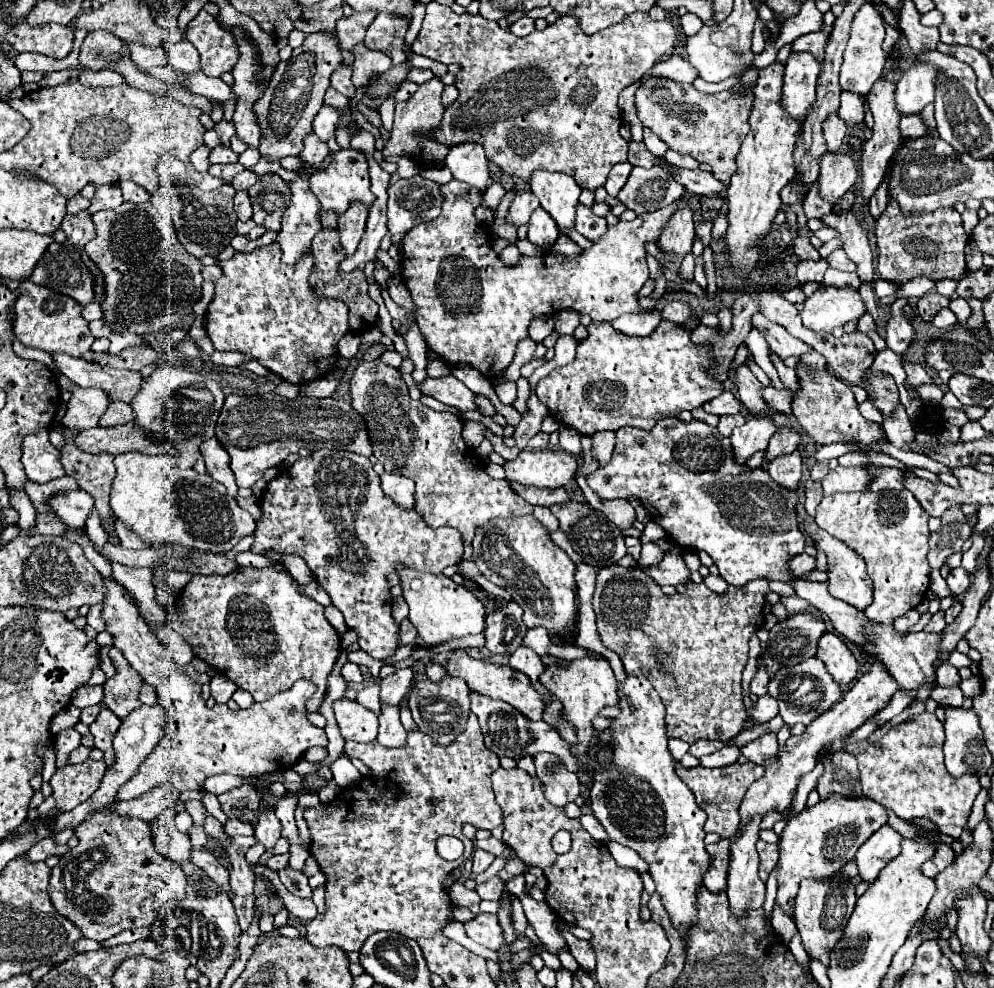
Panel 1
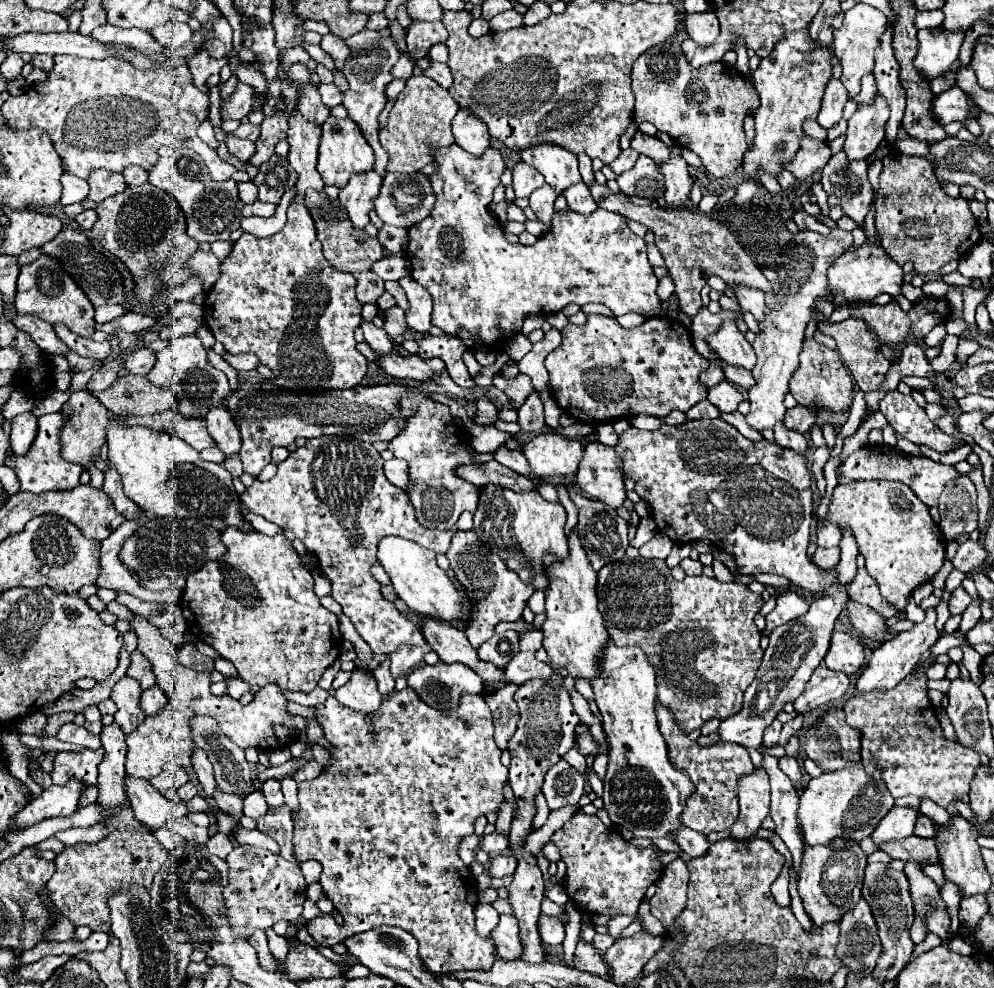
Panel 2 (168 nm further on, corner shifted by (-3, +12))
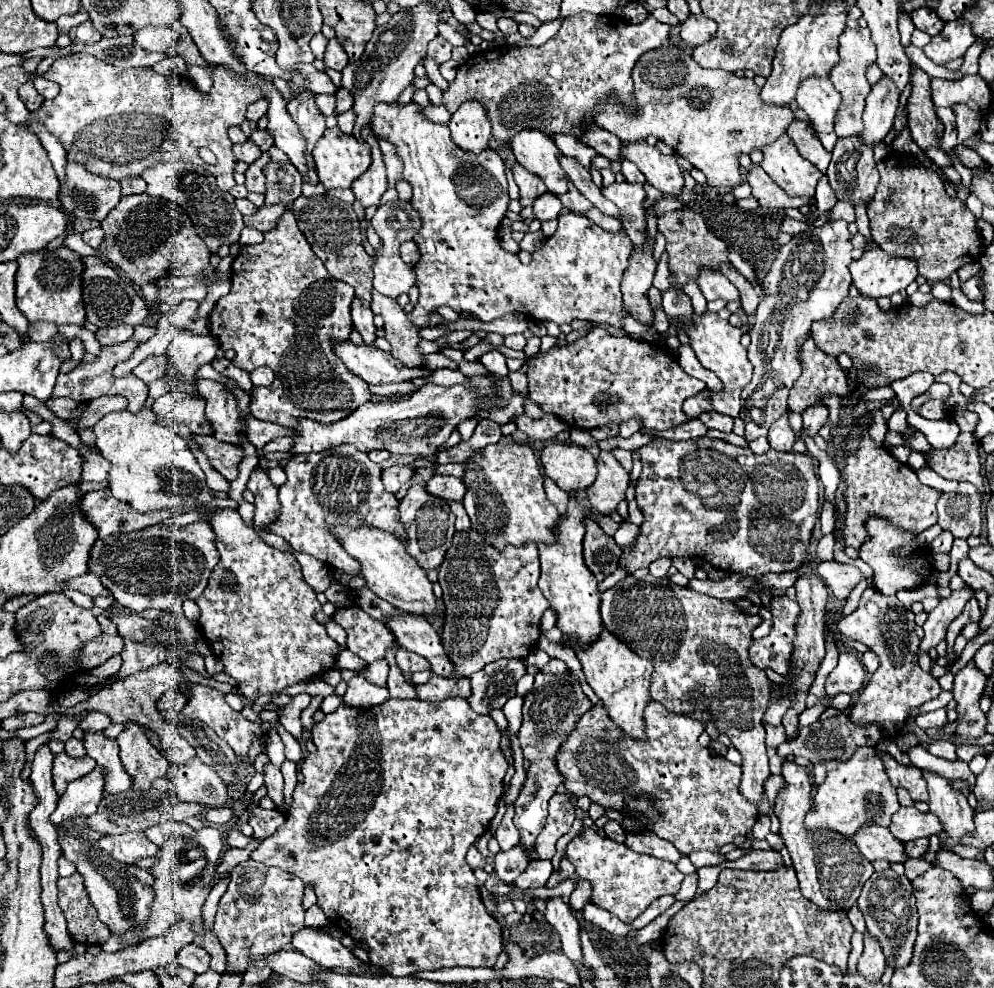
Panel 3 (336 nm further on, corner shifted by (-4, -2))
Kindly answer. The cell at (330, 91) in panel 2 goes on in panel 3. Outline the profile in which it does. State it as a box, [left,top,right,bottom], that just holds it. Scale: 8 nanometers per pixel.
[336,88,352,114]

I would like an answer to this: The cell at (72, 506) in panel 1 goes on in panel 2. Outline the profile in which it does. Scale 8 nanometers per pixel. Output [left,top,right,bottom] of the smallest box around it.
[5,412,83,494]

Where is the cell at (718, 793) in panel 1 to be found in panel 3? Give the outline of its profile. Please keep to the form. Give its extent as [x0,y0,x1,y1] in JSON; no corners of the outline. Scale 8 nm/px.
[556,700,758,856]

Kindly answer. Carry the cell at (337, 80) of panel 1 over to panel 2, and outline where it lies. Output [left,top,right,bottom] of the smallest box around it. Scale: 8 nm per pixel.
[321,32,351,68]

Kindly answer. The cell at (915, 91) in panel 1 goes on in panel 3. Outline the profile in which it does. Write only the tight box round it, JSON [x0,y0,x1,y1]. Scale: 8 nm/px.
[924,22,978,66]

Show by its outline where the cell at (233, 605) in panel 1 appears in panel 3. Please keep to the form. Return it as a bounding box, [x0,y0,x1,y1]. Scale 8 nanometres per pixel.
[196,510,340,706]

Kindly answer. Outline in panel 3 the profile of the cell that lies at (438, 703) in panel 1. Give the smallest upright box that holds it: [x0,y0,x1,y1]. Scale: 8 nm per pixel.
[414,674,472,706]

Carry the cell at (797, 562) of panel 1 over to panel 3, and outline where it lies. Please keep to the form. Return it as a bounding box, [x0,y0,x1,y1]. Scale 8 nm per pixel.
[818,560,862,600]

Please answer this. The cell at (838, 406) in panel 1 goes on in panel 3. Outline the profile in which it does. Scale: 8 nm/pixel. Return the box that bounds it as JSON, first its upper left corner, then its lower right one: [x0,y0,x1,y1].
[788,336,850,414]

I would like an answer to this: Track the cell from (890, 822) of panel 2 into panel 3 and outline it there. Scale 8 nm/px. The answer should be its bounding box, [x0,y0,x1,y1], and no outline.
[890,806,940,842]

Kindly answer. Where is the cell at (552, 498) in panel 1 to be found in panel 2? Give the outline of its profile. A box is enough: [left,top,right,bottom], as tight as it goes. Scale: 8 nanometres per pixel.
[457,460,535,492]

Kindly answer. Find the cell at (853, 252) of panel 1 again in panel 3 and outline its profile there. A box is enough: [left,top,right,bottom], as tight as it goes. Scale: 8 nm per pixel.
[826,136,880,206]

